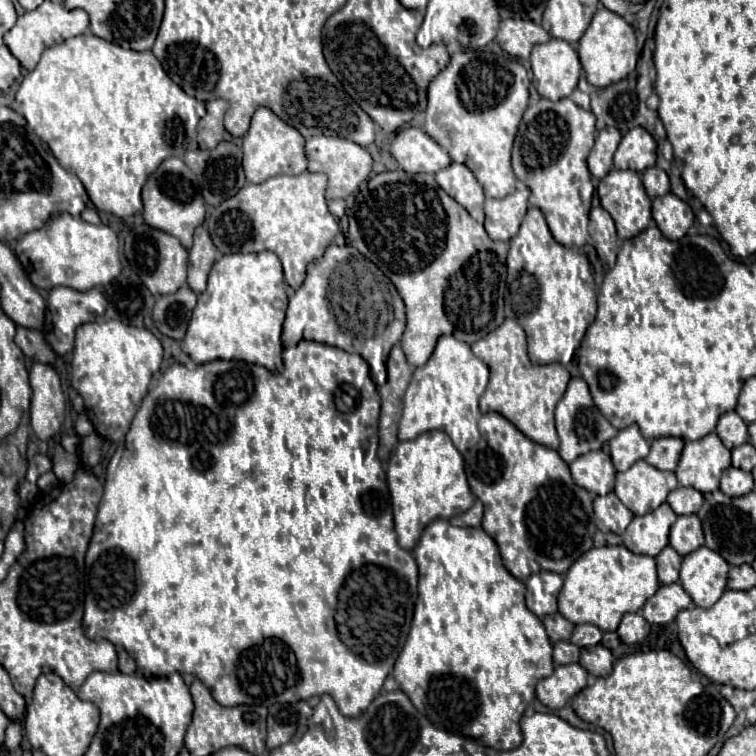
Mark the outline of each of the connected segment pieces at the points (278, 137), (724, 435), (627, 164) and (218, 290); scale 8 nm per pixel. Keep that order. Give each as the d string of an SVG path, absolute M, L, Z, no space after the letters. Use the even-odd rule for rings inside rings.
M258 108L252 116L250 130L246 132L244 144L242 144L242 150L244 150L242 166L246 172L246 180L252 184L260 184L278 174L302 174L308 166L304 144L306 140L296 128L282 122L272 110Z
M732 410L732 412L726 412L720 416L718 426L716 426L716 434L720 436L720 440L724 442L726 448L734 448L734 446L740 446L748 440L748 426Z
M632 128L624 134L616 154L614 168L642 172L656 164L656 142L644 128Z
M274 252L258 254L224 254L210 270L208 288L198 296L200 302L192 314L186 336L182 340L182 350L196 362L204 364L210 360L244 360L250 364L260 364L268 370L278 368L283 344L281 340L282 322L286 316L288 298L284 292L284 274L282 264Z

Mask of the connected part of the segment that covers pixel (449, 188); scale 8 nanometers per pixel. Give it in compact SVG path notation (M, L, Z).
M452 162L444 170L436 172L434 178L448 196L472 214L472 218L484 222L484 190L468 166Z

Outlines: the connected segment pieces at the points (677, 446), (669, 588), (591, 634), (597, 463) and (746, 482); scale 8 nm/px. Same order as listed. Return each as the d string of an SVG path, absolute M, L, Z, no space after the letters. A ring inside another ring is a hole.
M656 438L656 442L652 442L650 446L646 462L656 466L658 470L676 470L682 448L684 448L682 438Z
M662 584L658 592L648 598L642 608L642 616L650 624L668 624L676 618L676 614L692 604L692 598L686 594L682 584Z
M578 624L572 632L572 638L570 642L576 644L576 646L594 646L594 644L600 644L602 640L602 632L600 628L596 628L594 624Z
M602 450L584 454L584 458L576 458L576 462L572 462L570 466L570 472L578 486L598 496L604 496L614 488L616 468L612 466L610 456Z
M732 466L728 470L724 470L722 480L720 480L720 490L724 494L736 498L736 496L748 494L752 488L754 488L754 480L752 480L750 472L744 472L744 470L738 470Z

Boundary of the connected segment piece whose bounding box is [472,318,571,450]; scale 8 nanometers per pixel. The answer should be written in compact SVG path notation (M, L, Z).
M506 318L496 330L492 330L480 342L474 342L472 352L490 368L490 382L480 398L480 412L500 412L532 442L558 450L560 442L554 428L554 408L570 382L568 370L562 364L534 366L526 354L524 328L512 318Z

